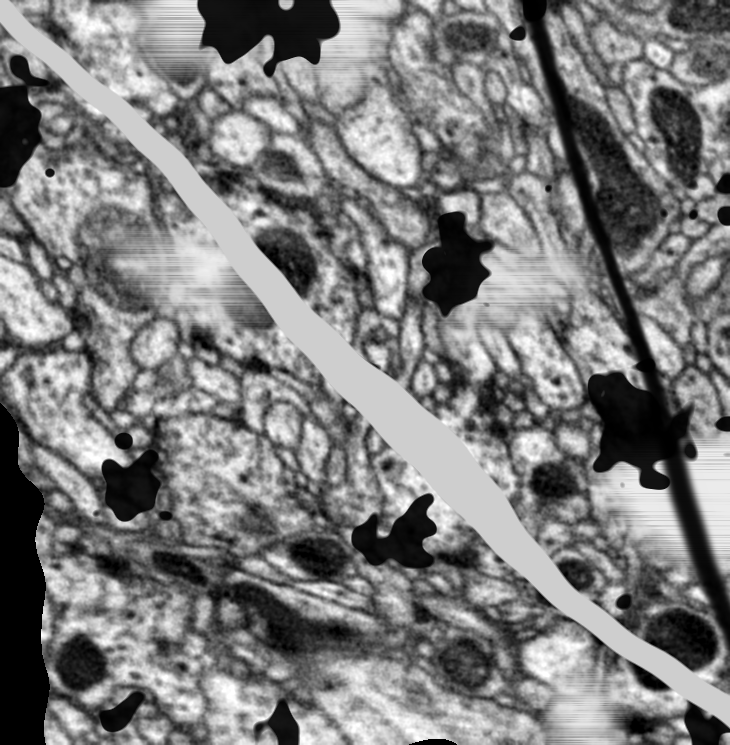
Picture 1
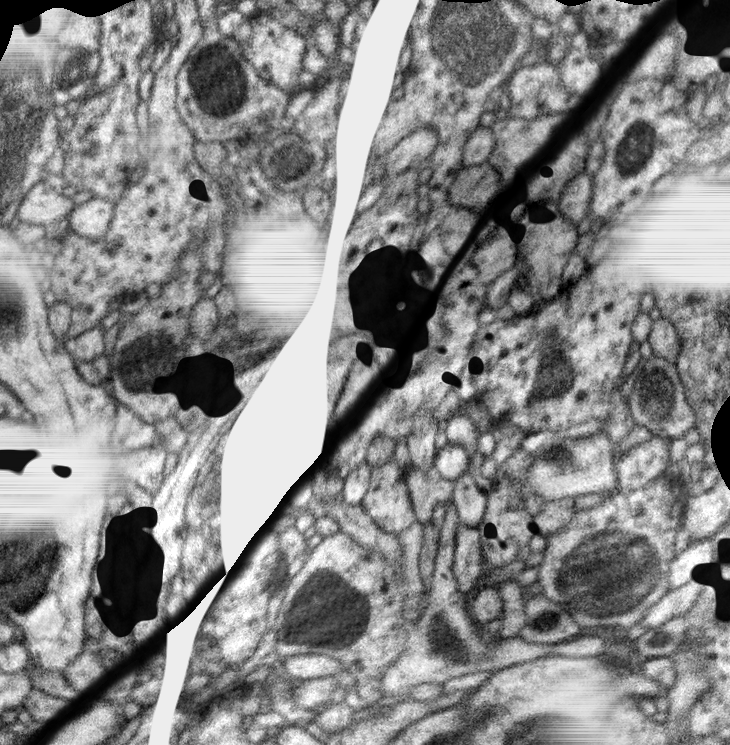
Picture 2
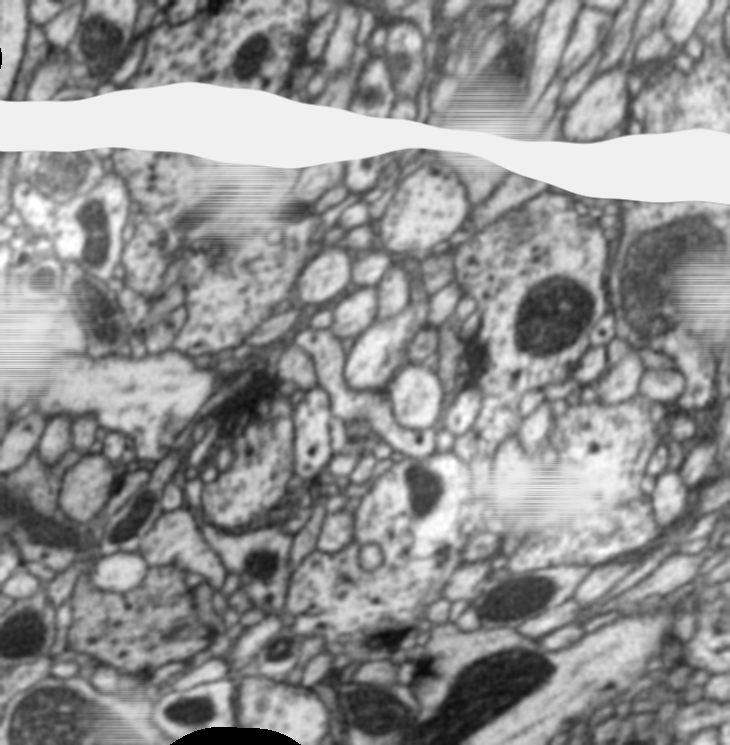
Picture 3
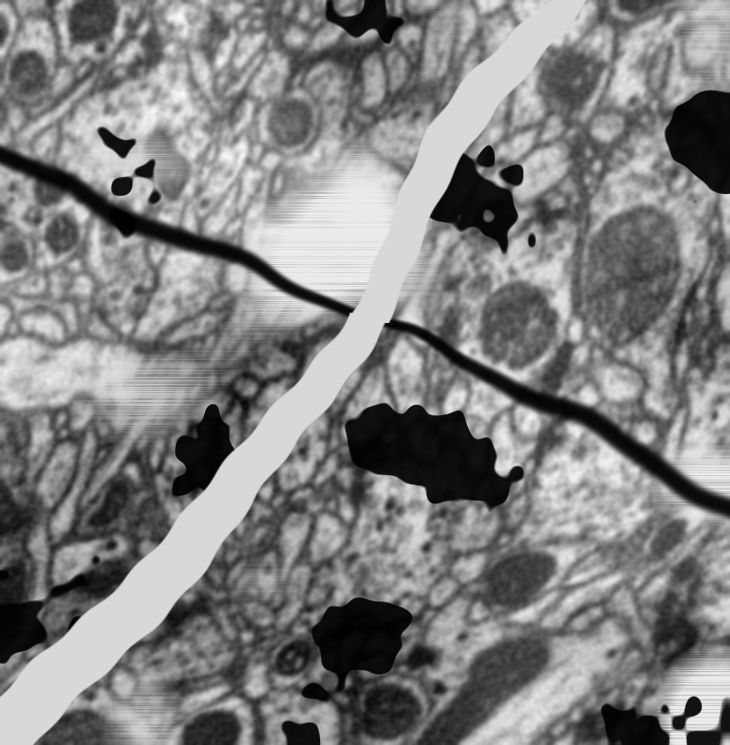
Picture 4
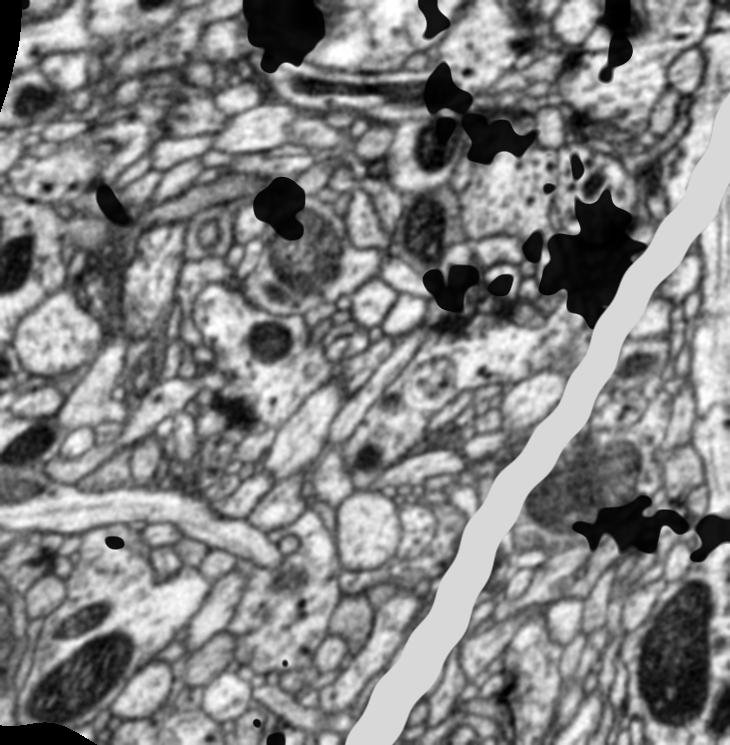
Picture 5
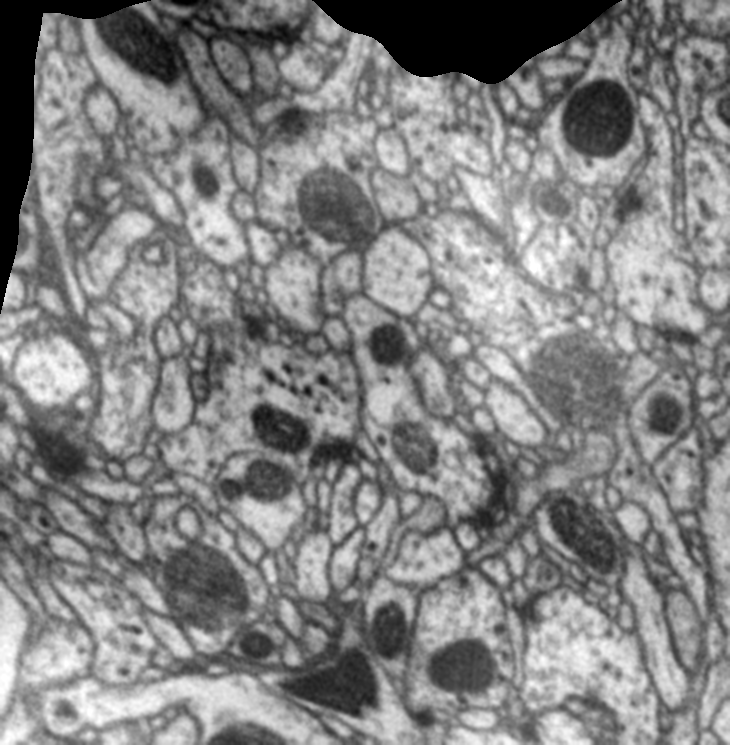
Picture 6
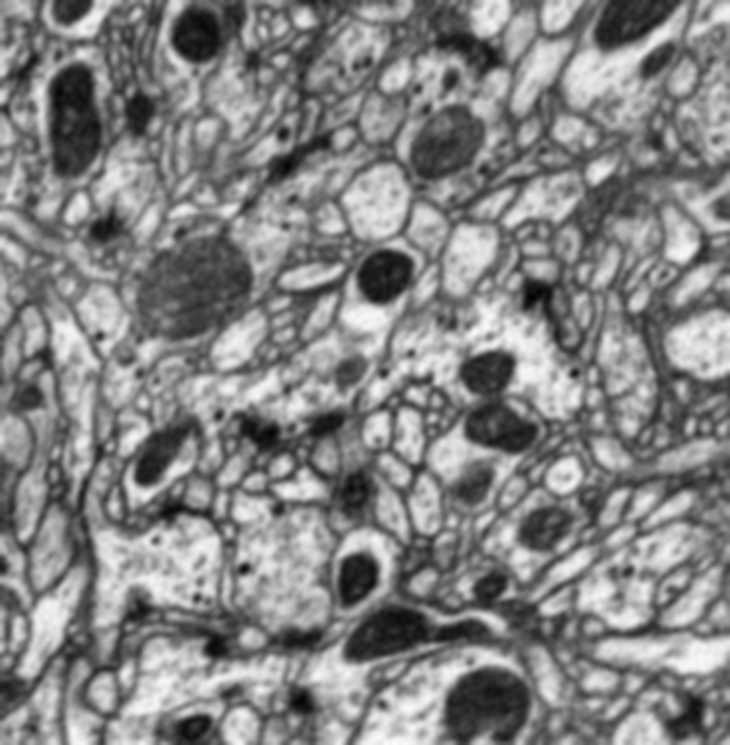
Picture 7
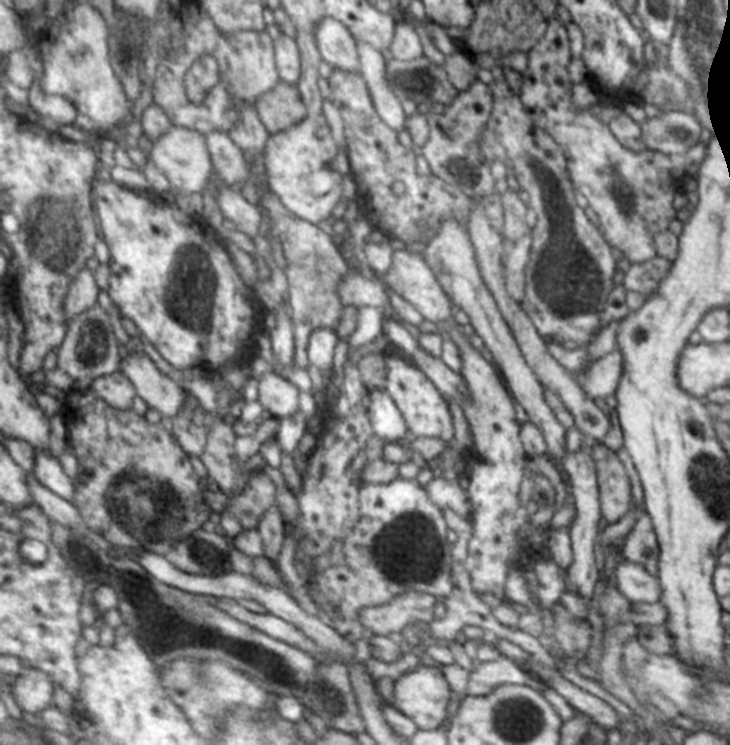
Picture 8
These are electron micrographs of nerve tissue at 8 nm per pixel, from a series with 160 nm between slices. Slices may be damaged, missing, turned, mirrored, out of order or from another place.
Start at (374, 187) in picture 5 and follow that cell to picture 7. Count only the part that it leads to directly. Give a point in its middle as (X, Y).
(390, 514)

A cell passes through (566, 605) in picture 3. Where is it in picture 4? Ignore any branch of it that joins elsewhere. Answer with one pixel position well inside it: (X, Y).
(532, 612)

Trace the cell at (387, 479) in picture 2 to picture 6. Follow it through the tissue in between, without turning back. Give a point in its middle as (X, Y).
(422, 558)

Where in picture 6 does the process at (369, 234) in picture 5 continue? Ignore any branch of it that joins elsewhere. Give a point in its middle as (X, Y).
(311, 583)

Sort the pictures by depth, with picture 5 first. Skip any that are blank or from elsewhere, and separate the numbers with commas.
5, 7, 6, 2, 8, 1, 4, 3

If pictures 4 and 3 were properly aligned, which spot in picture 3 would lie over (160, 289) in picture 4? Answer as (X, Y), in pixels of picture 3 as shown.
(194, 309)

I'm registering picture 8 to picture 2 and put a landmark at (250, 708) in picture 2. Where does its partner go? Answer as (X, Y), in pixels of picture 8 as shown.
(474, 653)

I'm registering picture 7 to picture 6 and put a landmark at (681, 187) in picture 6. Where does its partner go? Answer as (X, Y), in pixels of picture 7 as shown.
(103, 94)

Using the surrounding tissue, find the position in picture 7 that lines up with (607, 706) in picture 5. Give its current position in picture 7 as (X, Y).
(139, 66)

